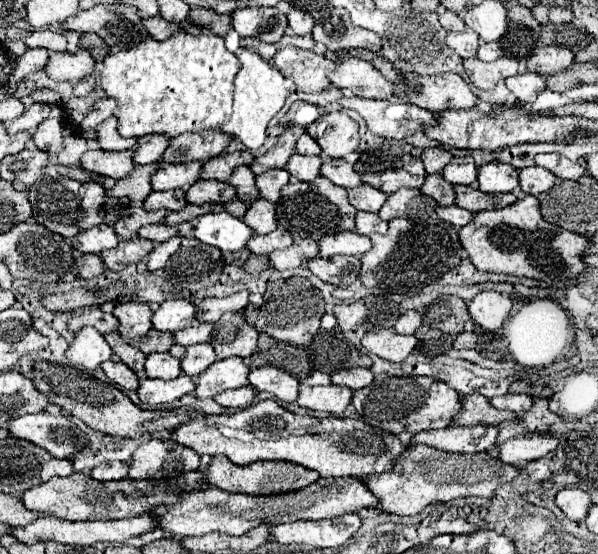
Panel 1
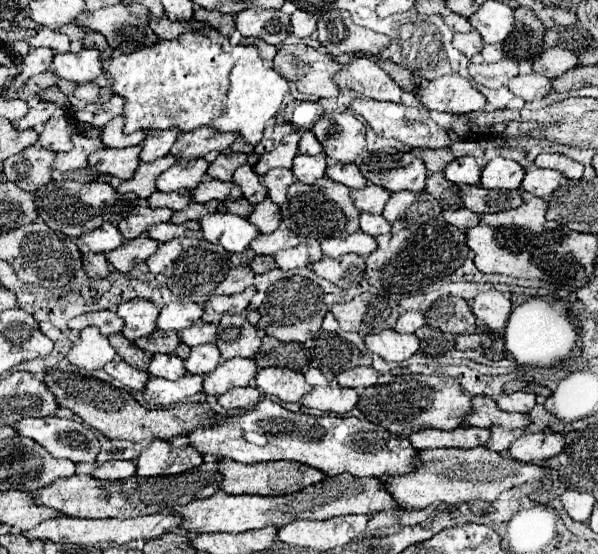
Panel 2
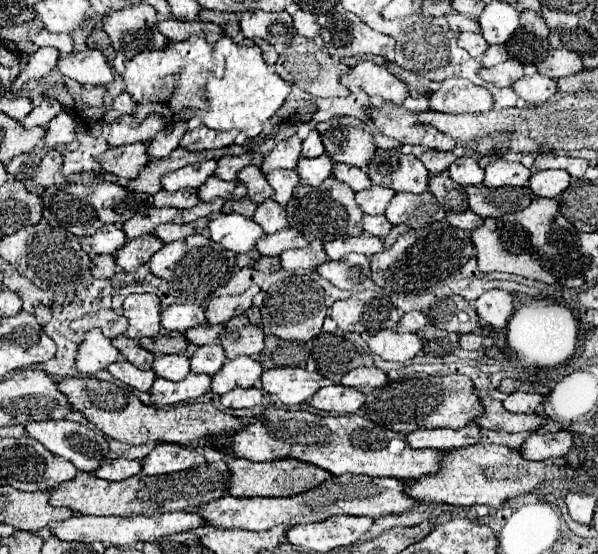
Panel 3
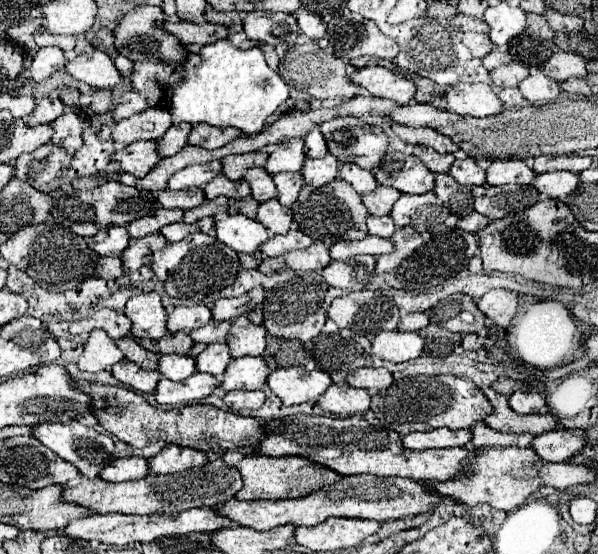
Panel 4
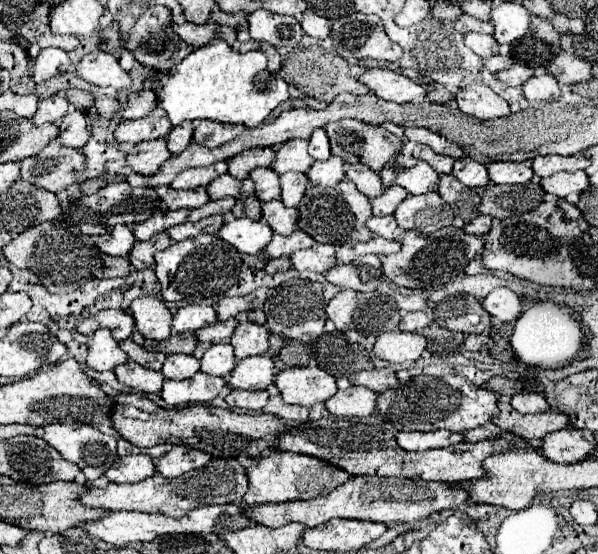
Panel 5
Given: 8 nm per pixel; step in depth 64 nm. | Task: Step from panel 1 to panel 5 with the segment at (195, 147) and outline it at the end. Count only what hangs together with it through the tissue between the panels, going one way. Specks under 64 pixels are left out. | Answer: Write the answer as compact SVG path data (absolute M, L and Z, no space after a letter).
M200 120L194 128L192 140L206 148L218 148L244 132L242 124L218 124L212 120Z

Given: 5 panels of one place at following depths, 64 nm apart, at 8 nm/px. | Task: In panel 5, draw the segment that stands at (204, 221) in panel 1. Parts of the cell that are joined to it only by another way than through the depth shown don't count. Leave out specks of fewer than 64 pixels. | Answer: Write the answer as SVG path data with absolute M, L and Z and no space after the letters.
M234 218L230 222L224 222L218 236L232 244L238 252L244 254L258 254L266 248L268 240L272 240L274 232L270 226L262 220L250 220L250 218Z

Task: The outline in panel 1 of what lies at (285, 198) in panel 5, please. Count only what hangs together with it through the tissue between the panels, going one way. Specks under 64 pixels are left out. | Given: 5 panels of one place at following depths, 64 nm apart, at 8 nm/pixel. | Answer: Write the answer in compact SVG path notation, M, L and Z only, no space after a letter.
M274 168L256 176L256 188L260 190L260 196L270 202L276 202L280 198L280 188L288 182L290 182L290 174L280 168Z

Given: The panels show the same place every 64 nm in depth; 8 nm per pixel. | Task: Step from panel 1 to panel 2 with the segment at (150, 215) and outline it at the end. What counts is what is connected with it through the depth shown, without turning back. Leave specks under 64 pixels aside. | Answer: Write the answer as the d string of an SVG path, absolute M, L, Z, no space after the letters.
M134 208L130 216L126 216L124 220L118 222L118 230L120 234L126 238L126 240L132 240L132 238L138 238L146 232L148 226L152 224L158 224L158 222L168 222L172 216L172 210L170 208Z

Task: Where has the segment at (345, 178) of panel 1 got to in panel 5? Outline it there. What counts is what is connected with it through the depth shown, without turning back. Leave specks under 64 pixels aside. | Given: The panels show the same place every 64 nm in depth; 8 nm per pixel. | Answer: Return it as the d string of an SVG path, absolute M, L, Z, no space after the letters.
M350 164L344 170L346 180L354 182L356 188L366 194L368 198L372 196L380 196L380 192L384 192L384 184L380 180L380 176L376 172L372 172L370 168L366 168L364 164Z

